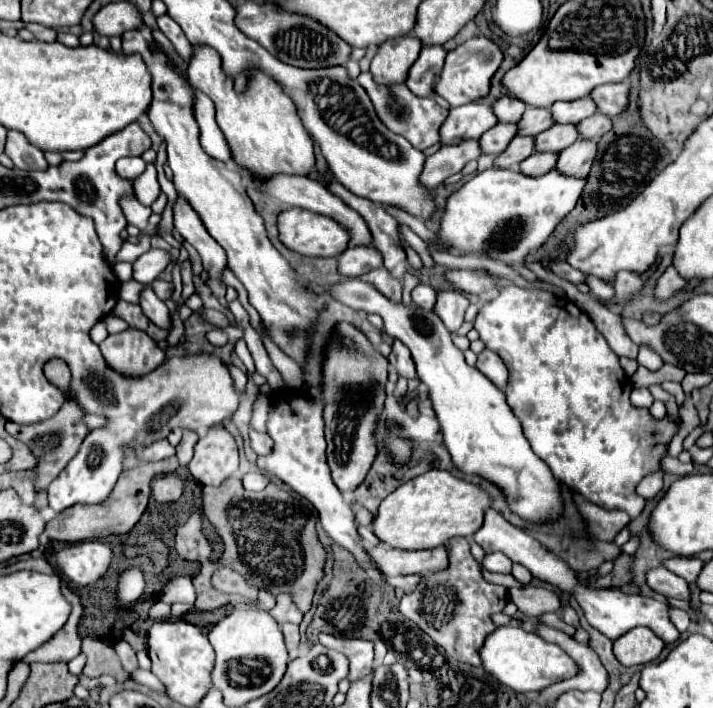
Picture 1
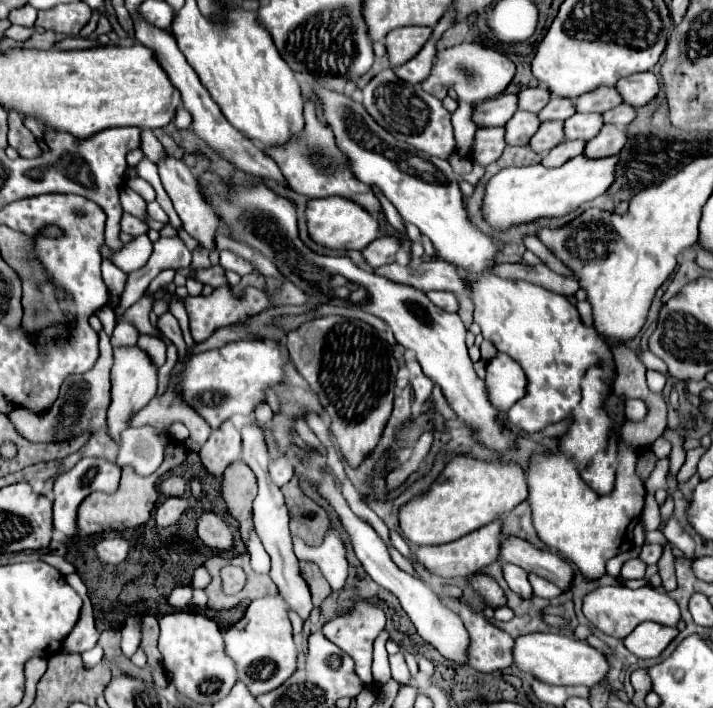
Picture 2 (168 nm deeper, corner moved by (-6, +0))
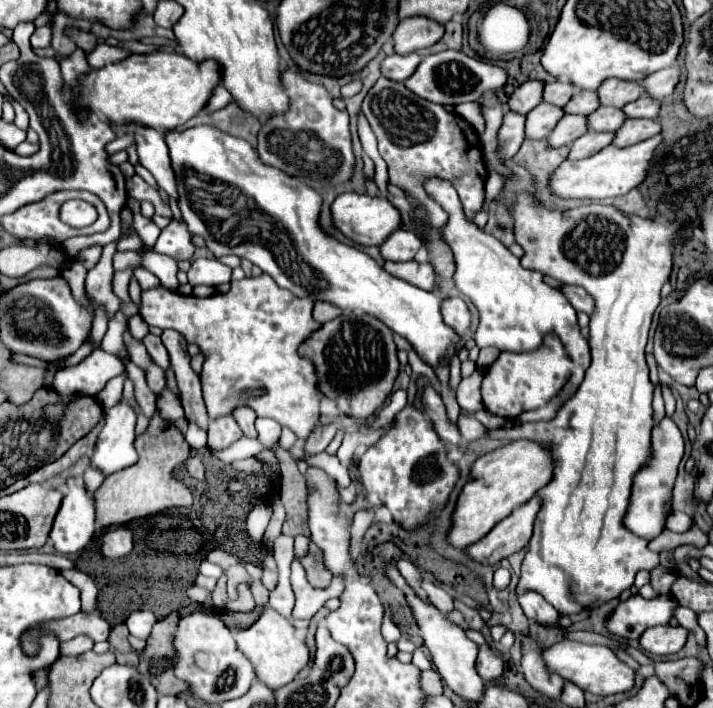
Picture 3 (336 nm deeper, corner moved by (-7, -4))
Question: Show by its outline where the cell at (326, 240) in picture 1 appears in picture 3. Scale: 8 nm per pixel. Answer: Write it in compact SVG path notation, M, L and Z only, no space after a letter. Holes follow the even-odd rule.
M347 192L333 202L333 224L361 246L379 246L401 226L401 214L387 198Z

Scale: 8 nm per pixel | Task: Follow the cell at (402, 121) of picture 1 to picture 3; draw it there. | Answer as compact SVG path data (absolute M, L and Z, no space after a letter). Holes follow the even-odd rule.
M379 78L363 100L363 112L379 140L379 152L389 166L389 180L400 189L413 192L429 212L431 226L445 226L447 212L425 192L423 182L437 176L449 180L459 194L467 220L473 220L485 200L487 166L483 162L481 146L471 146L459 116L447 112L435 102L427 102L411 94L401 82Z

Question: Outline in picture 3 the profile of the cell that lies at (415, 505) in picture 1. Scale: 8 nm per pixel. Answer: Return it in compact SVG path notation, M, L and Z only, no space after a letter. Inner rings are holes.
M515 440L507 446L501 446L481 456L473 464L471 480L463 486L463 492L457 500L449 542L455 548L467 548L479 542L499 520L507 518L517 506L521 506L521 500L517 498L533 498L543 486L549 484L551 478L553 478L551 452L533 440Z

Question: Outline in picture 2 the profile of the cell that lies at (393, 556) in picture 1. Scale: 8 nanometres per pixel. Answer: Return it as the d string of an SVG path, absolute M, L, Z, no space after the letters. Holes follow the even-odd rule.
M496 520L494 524L488 524L484 528L478 528L450 544L442 544L442 546L418 546L416 548L416 562L422 564L428 572L442 576L442 578L454 578L454 576L470 576L478 570L482 570L484 566L492 564L498 558L498 546L502 542L502 530L500 530L500 520Z

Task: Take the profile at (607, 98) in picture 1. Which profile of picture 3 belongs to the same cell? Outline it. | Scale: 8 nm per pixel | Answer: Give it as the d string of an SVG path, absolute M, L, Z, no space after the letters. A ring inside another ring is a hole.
M669 66L669 68L657 70L655 74L647 76L643 80L643 86L647 86L649 96L663 100L665 96L669 96L675 90L675 86L679 84L679 76L681 76L679 66Z

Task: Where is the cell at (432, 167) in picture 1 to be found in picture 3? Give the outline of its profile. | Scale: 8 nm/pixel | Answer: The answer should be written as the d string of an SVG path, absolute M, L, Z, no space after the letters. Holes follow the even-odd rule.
M509 110L503 120L503 130L499 130L499 152L503 154L503 160L513 158L523 140L525 140L525 114Z

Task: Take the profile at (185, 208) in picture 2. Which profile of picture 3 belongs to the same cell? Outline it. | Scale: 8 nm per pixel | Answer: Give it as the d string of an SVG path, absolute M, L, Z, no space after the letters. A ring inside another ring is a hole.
M133 122L129 126L129 132L135 136L139 162L155 176L161 190L165 190L171 198L177 198L175 176L173 176L173 170L171 170L163 132L157 130L157 128L139 126L139 124L133 124Z

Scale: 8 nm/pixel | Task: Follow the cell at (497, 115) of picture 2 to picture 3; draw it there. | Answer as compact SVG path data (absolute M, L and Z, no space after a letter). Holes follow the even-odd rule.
M527 80L523 82L509 98L509 108L519 110L521 114L531 112L537 104L543 102L543 86L545 82L541 80Z

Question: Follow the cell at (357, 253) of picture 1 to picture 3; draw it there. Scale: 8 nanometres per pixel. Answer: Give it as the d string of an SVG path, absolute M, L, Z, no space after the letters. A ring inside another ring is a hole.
M395 230L395 234L391 234L391 238L387 238L387 242L383 242L381 248L381 256L385 260L391 262L405 262L405 260L413 260L417 250L423 246L423 240L417 232L413 230Z

